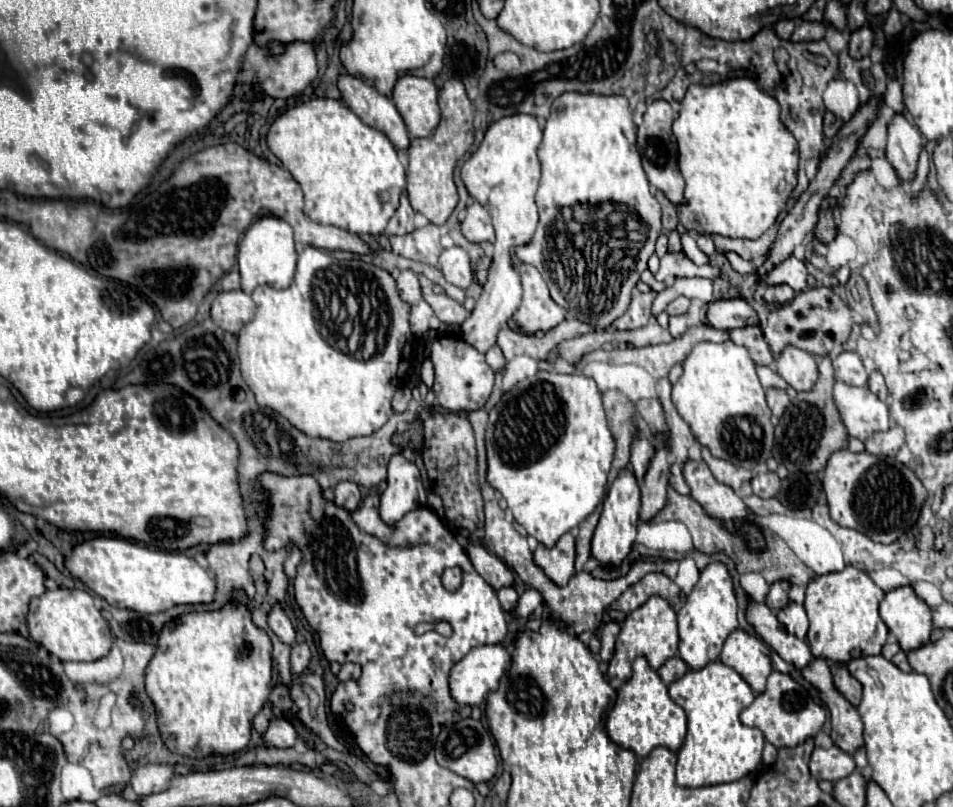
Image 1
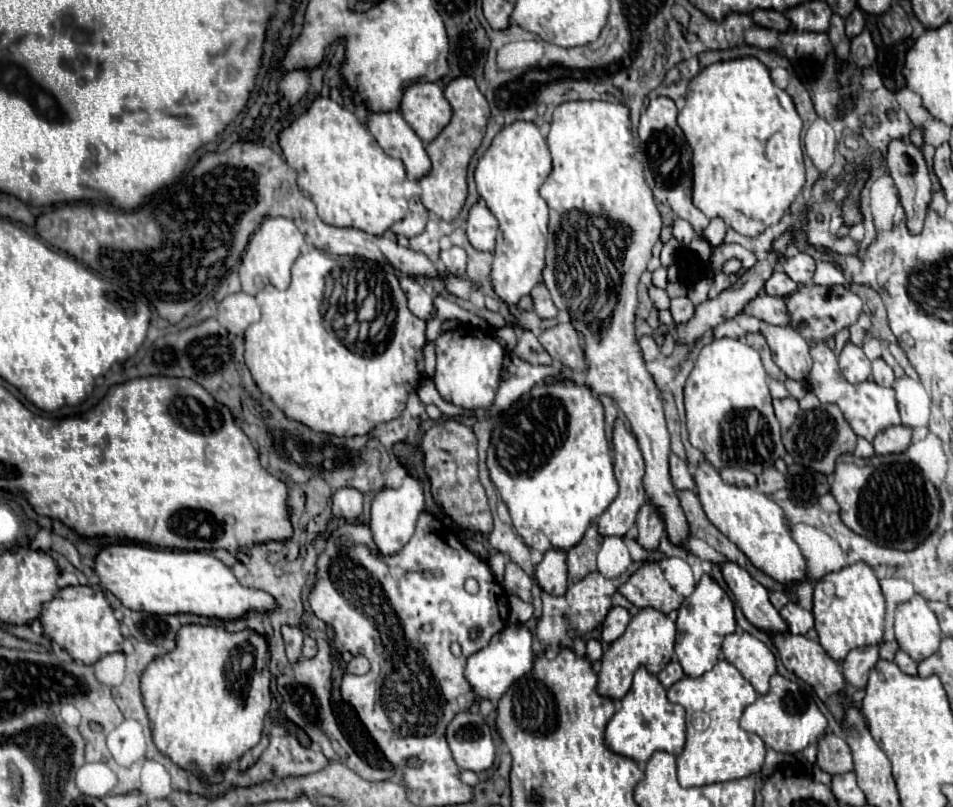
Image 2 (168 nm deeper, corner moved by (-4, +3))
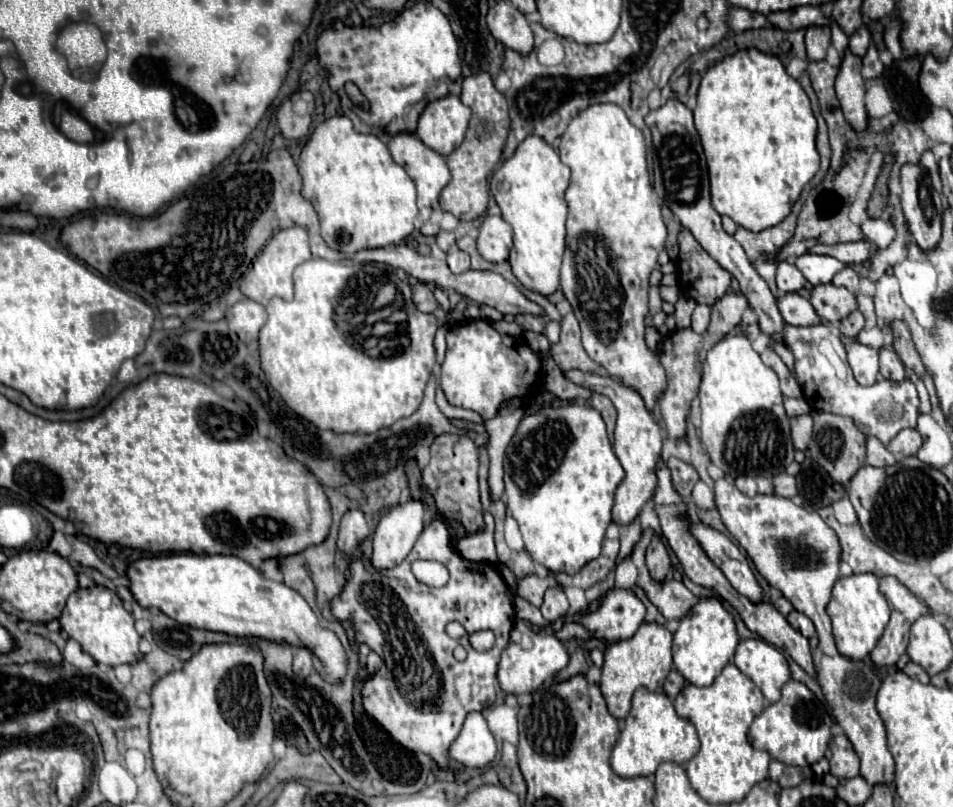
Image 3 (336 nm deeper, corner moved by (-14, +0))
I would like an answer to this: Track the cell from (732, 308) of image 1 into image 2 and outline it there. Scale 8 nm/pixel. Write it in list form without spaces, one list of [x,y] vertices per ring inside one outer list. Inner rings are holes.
[[[756,296],[754,300],[750,300],[744,306],[744,314],[770,322],[770,324],[776,324],[776,326],[778,324],[784,326],[788,322],[784,298],[778,298],[778,296]]]

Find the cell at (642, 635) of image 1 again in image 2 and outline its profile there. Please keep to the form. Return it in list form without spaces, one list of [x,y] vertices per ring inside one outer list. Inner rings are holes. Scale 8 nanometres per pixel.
[[[642,608],[628,624],[626,632],[610,644],[610,648],[602,656],[602,670],[598,674],[598,692],[602,696],[610,696],[614,700],[622,698],[630,686],[632,676],[638,666],[646,666],[652,674],[658,674],[674,656],[676,644],[676,622],[672,622],[666,614],[654,608]]]

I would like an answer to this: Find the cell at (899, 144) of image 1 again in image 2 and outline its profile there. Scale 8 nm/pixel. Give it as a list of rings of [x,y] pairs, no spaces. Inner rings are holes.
[[[908,138],[892,140],[890,146],[888,146],[886,162],[888,162],[888,172],[894,178],[894,184],[896,184],[898,192],[900,192],[902,206],[906,210],[908,230],[912,234],[918,234],[922,230],[924,214],[926,214],[926,208],[928,208],[930,198],[932,198],[932,184],[930,184],[930,176],[928,176],[928,168],[926,168],[926,162],[924,162],[922,148],[916,146],[916,144],[912,144]]]

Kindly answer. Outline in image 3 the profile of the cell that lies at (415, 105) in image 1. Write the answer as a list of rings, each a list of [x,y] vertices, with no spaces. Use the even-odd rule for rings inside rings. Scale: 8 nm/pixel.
[[[448,95],[444,99],[432,101],[416,129],[416,137],[442,157],[450,155],[462,141],[468,129],[470,109],[456,95]]]

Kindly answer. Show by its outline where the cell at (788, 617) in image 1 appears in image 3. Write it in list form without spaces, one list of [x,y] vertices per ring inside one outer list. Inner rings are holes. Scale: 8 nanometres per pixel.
[[[792,611],[788,617],[788,623],[796,629],[796,631],[800,631],[806,639],[810,639],[810,637],[816,637],[816,629],[814,629],[814,623],[806,617],[806,615],[802,615],[800,611]]]

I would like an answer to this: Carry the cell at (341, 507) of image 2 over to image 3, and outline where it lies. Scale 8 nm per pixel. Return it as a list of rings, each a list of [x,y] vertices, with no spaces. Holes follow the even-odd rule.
[[[348,511],[342,519],[342,525],[340,525],[340,535],[338,535],[338,551],[344,553],[346,557],[352,557],[356,555],[360,543],[370,535],[370,529],[368,529],[368,523],[366,523],[366,517],[362,511]]]

